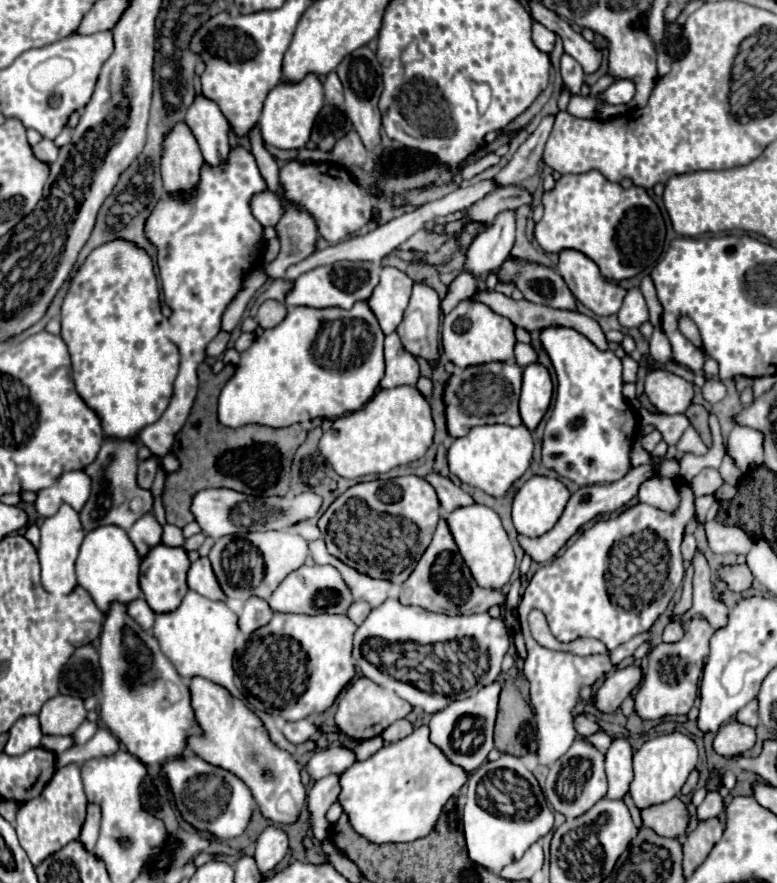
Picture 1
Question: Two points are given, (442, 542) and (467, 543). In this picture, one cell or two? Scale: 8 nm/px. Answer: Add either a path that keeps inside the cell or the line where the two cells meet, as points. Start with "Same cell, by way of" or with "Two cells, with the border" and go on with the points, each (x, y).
Two cells, with the border (444, 515), (449, 531), (452, 533), (458, 550), (460, 550), (460, 554), (466, 566), (470, 569), (476, 584), (479, 584), (482, 588), (501, 590)

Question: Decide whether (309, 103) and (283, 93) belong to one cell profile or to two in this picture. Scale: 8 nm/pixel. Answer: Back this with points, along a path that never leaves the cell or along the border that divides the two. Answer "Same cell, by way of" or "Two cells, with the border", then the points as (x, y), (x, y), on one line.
Same cell, by way of (296, 96)

